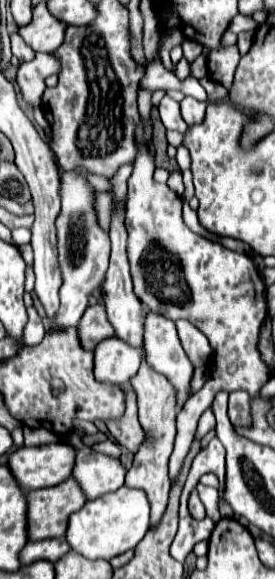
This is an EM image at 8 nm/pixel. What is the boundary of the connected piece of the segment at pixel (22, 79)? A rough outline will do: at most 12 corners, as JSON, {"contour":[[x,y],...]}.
{"contour":[[36,53],[20,65],[18,85],[38,105],[48,75],[58,75],[58,57]]}

